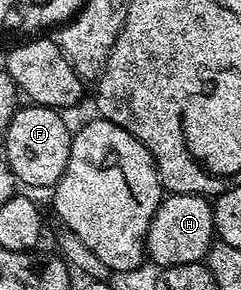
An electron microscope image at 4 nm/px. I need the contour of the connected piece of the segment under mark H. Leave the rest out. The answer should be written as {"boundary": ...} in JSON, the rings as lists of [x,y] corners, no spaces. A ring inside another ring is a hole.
{"boundary":[[[167,194],[150,222],[146,234],[146,254],[149,262],[154,262],[158,269],[200,263],[205,260],[215,239],[214,208],[207,196]]]}

